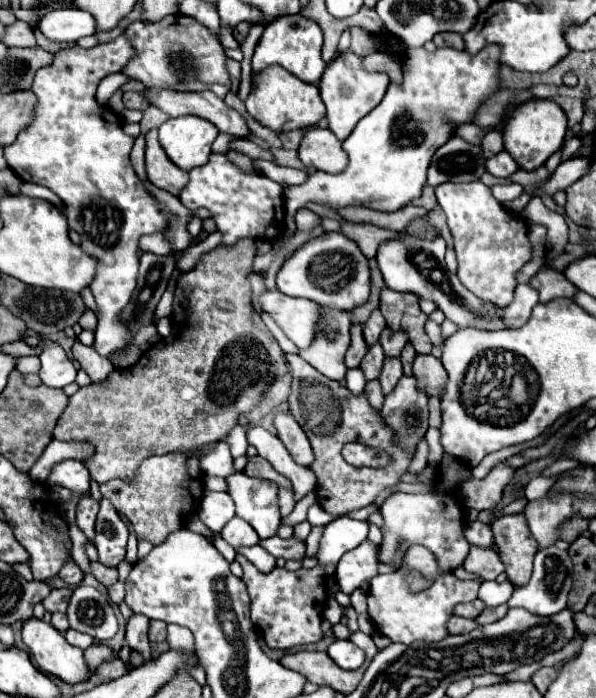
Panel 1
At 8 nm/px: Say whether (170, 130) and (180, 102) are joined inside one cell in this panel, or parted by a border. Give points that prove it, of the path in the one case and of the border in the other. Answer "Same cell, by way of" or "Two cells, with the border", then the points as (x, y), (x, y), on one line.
Two cells, with the border (170, 118), (180, 117), (181, 115), (196, 115), (213, 123), (220, 132)

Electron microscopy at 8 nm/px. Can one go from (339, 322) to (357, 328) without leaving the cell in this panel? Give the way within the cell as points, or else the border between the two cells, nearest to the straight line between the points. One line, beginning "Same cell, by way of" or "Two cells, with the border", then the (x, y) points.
Two cells, with the border (348, 368), (345, 365), (345, 357), (351, 344), (350, 326), (352, 322)

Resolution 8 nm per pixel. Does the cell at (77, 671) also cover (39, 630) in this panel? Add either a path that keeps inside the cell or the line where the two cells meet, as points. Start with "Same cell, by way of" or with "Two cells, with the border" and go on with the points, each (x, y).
Same cell, by way of (56, 652)

